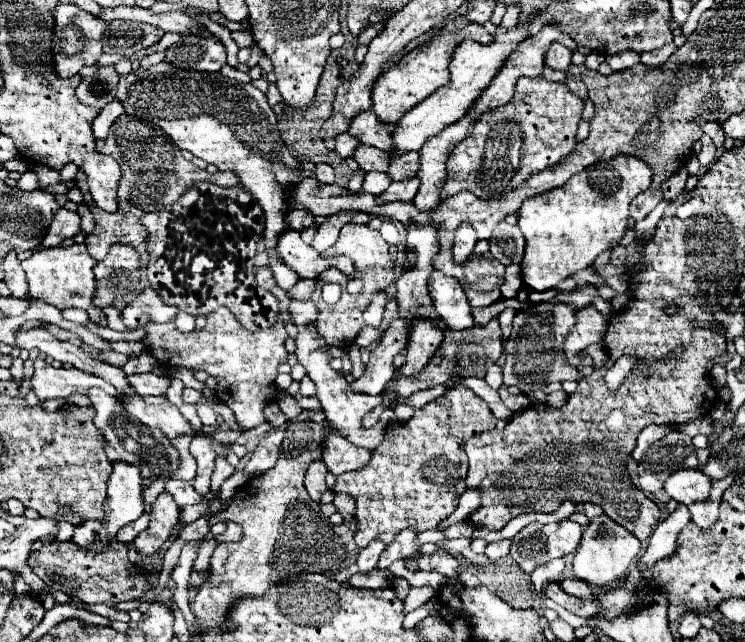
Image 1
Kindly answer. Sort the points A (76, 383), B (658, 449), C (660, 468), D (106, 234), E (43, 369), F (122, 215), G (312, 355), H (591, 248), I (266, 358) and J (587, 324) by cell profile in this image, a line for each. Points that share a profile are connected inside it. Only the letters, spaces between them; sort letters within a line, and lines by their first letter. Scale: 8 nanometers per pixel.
A E
B C
D F
G
H
I
J

